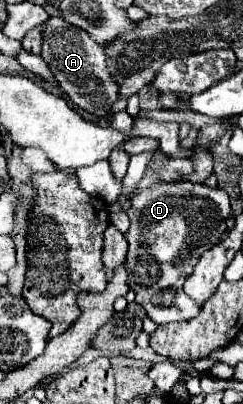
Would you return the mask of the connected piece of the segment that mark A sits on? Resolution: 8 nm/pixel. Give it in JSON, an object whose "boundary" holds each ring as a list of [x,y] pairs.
{"boundary":[[[50,17],[46,23],[42,23],[42,27],[44,31],[40,55],[46,61],[52,75],[56,77],[58,85],[78,109],[86,111],[92,117],[102,119],[118,97],[118,87],[114,85],[114,79],[106,69],[104,49],[96,41],[92,41],[84,29],[78,29],[62,21],[60,17]]]}

